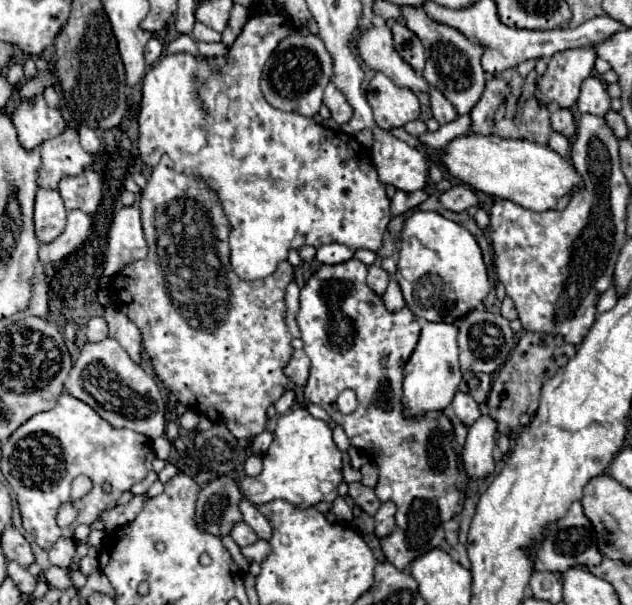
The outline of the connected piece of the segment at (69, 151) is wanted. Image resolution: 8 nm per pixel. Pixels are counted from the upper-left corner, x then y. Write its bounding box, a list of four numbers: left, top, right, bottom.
[38,128,94,188]

